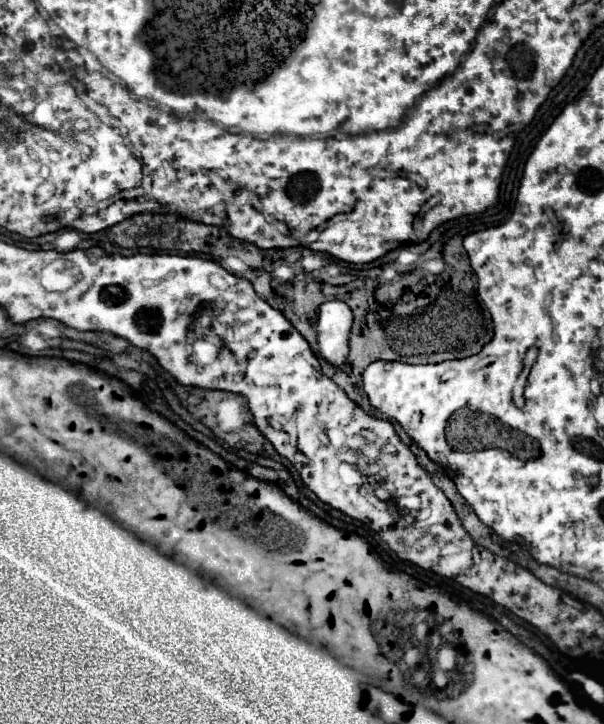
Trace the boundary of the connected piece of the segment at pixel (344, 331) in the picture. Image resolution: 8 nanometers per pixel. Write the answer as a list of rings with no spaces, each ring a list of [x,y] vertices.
[[[342,300],[324,302],[316,326],[319,354],[333,366],[341,366],[345,353],[349,353],[348,340],[354,314]]]

